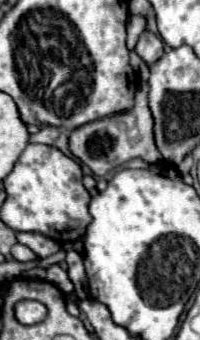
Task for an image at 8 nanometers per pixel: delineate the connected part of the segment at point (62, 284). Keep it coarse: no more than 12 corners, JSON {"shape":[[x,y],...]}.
{"shape":[[60,265],[46,269],[46,279],[62,293],[72,293],[74,285]]}

